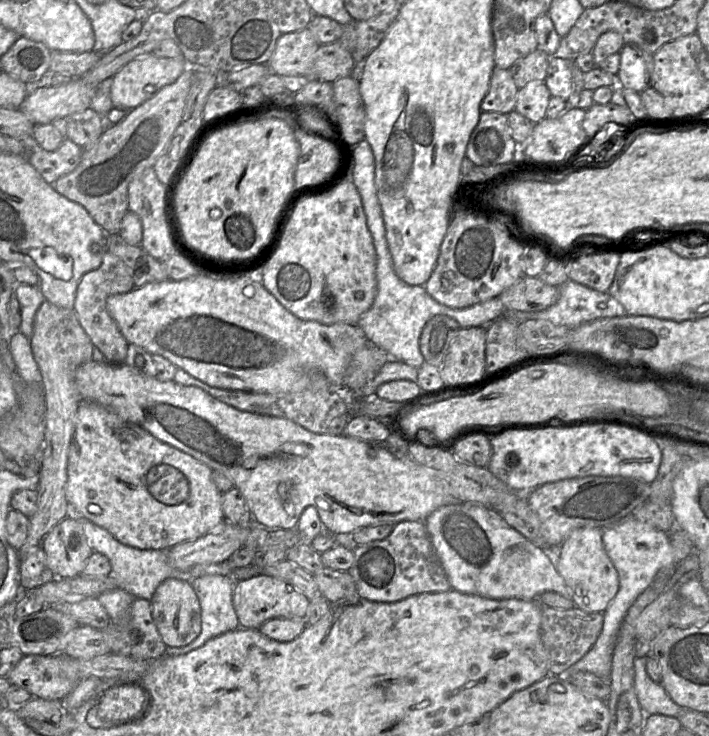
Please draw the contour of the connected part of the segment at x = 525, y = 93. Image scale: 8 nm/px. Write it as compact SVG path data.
M530 81L518 90L515 110L533 123L538 123L546 118L550 98L551 94L544 81Z

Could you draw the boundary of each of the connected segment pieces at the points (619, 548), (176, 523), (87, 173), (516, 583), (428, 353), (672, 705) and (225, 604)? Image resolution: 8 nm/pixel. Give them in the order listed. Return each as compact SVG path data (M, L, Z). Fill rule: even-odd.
M632 515L601 529L601 532L604 550L618 573L618 590L602 613L603 626L595 644L578 662L557 675L561 680L567 680L572 673L579 671L589 672L598 678L608 680L612 669L614 647L619 638L619 629L628 609L650 586L655 574L661 568L677 565L674 564L674 553L668 534L639 521Z
M80 401L68 451L67 481L65 485L65 496L72 514L104 528L123 545L139 550L168 550L175 545L194 541L213 532L224 523L222 495L212 480L212 470L204 463L158 440L142 426L121 418L109 409L92 401Z
M188 67L174 83L160 89L142 105L129 110L118 124L107 126L93 145L83 149L76 169L53 184L59 194L82 205L107 235L120 233L122 219L129 211L129 184L137 174L153 168L179 126L192 84L192 75L193 69Z
M473 502L453 503L432 512L424 523L453 590L496 600L537 601L544 592L555 592L567 599L572 599L570 590L556 569L555 556L551 556L510 527L492 508Z
M435 315L423 327L419 348L424 361L441 367L451 341L460 329L459 323L446 315Z
M648 656L635 658L634 669L634 692L639 705L646 715L660 714L676 717L682 712L679 707L666 693L661 684L653 682L646 672Z
M229 575L201 576L190 583L200 604L201 631L197 638L186 646L167 647L166 656L187 654L214 637L240 628L232 604L234 581Z

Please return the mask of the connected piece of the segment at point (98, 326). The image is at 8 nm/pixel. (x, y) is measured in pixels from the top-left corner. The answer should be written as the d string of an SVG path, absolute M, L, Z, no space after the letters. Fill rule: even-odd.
M106 252L100 267L84 274L78 284L73 310L92 344L109 363L124 363L128 342L108 313L106 300L111 295L124 294L134 288L133 278L126 264L116 255Z

